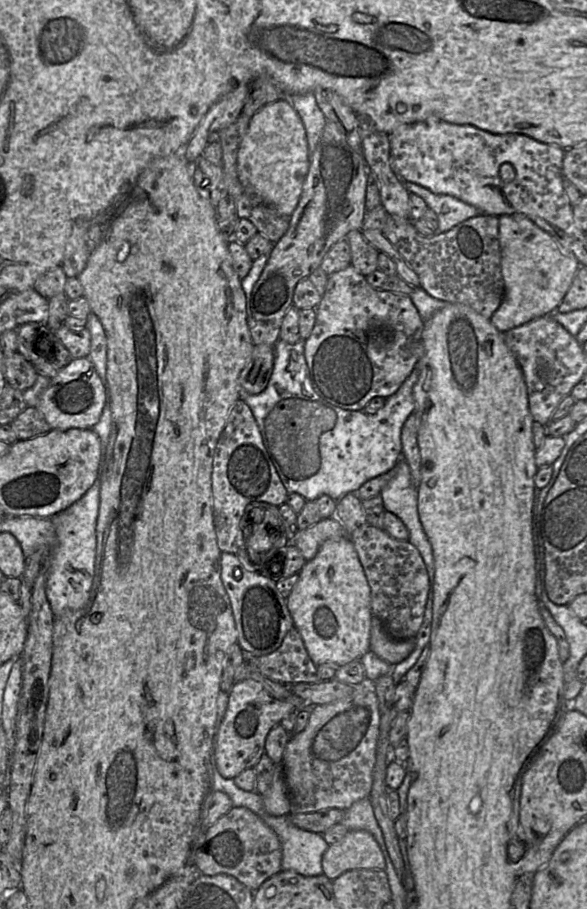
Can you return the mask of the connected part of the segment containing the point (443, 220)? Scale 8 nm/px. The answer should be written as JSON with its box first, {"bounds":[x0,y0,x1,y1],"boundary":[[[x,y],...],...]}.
{"bounds":[404,182,481,234],"boundary":[[[404,182],[404,186],[410,194],[413,193],[422,198],[427,206],[436,213],[438,217],[437,234],[447,232],[469,218],[481,214],[476,207],[453,196],[435,194],[412,182]]]}

